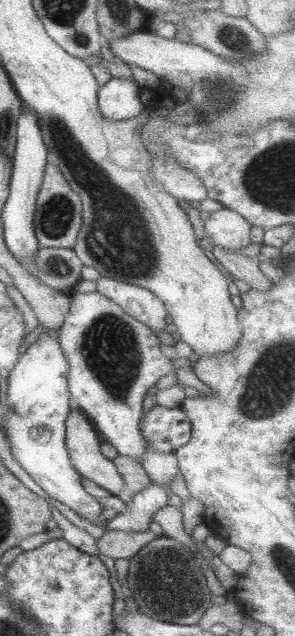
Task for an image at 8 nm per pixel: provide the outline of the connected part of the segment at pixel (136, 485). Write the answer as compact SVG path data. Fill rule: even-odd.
M117 454L113 459L117 473L123 478L123 489L117 492L116 497L125 501L125 504L131 501L131 497L135 493L141 492L141 490L149 487L150 480L145 471L141 468L141 464L132 457Z

